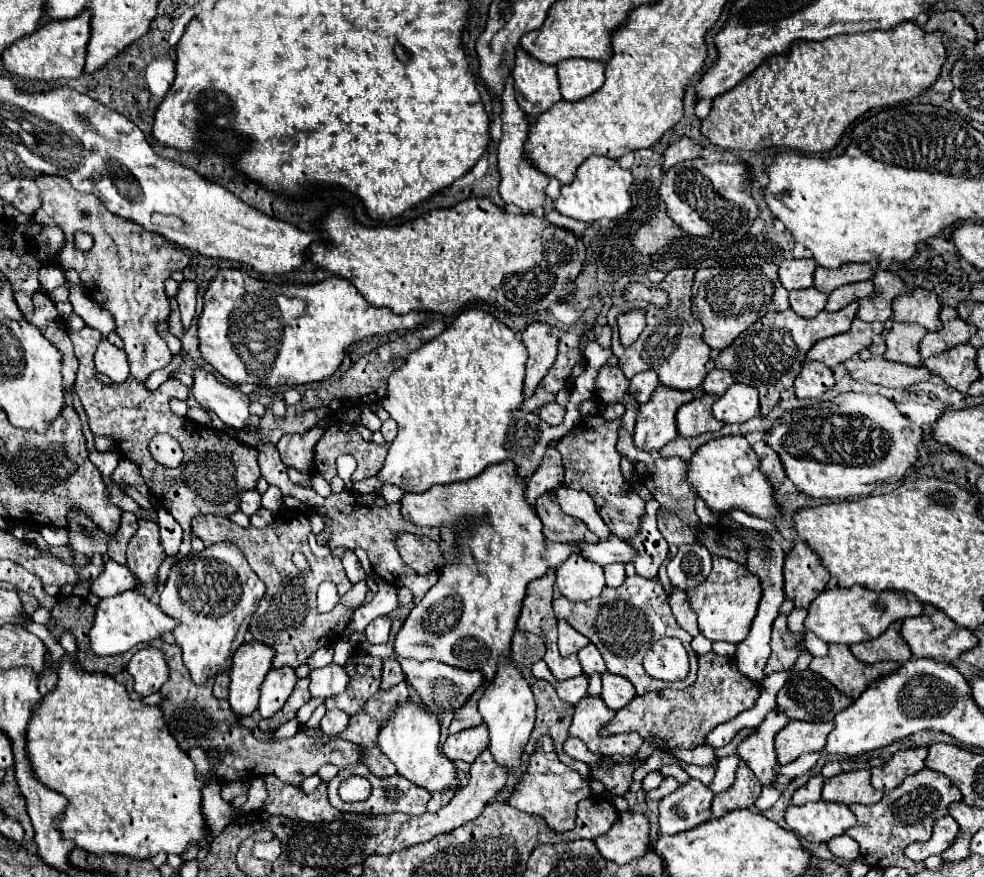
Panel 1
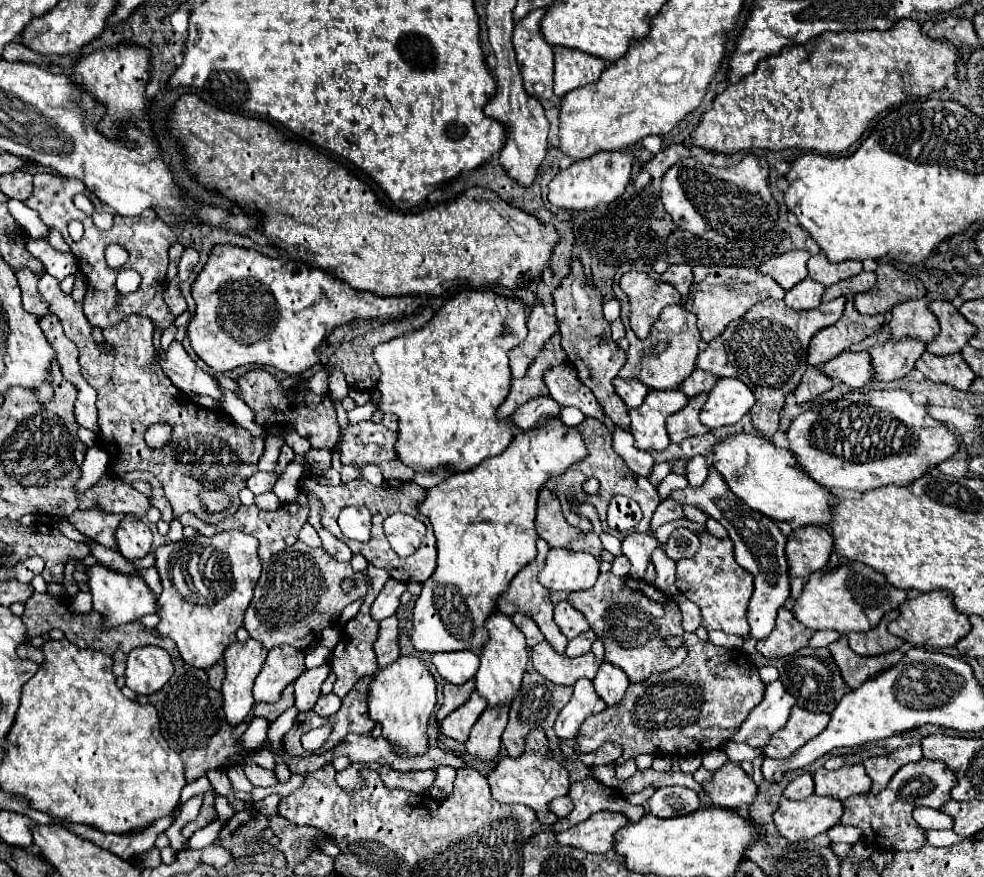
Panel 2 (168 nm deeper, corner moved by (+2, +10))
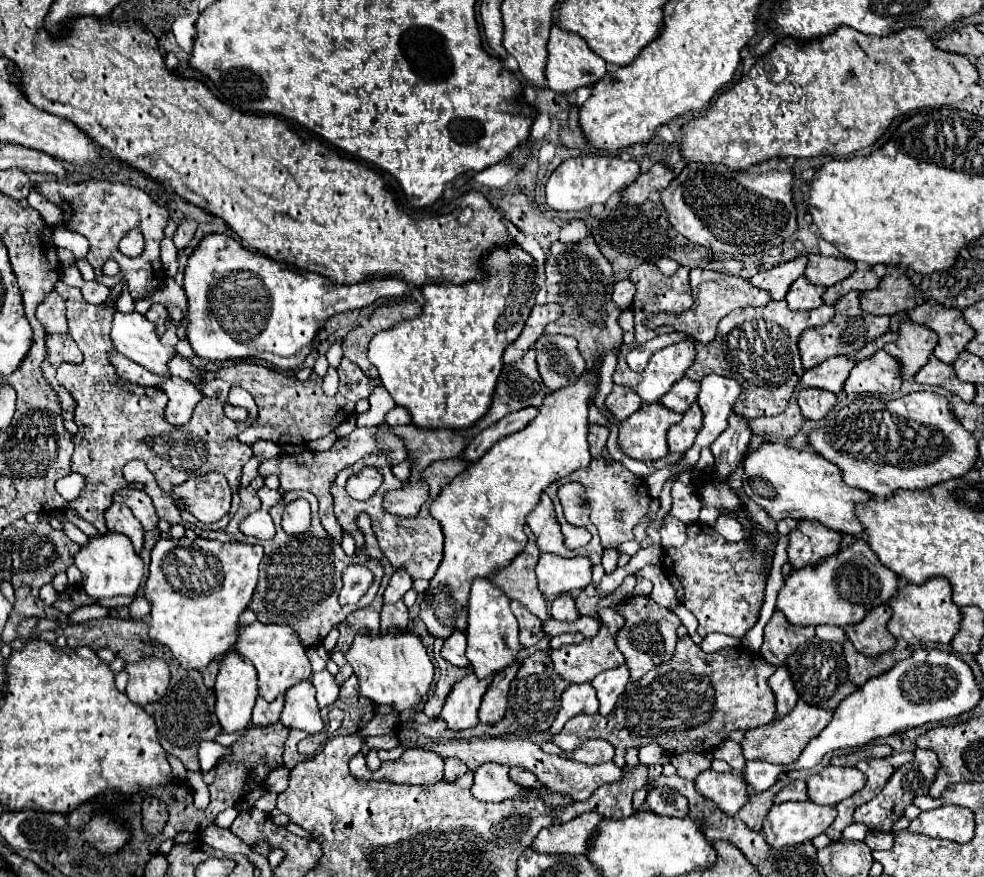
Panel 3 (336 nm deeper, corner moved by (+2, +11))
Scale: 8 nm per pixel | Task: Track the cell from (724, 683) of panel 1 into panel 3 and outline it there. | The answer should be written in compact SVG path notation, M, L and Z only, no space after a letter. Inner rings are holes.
M681 636L671 662L655 666L637 682L629 682L611 714L571 718L561 734L553 736L553 742L565 752L575 752L583 742L603 738L615 746L613 762L621 768L629 748L641 748L651 742L669 754L711 752L733 730L747 732L773 720L775 698L767 686L767 678L773 672L773 664L769 666L761 654L753 654L743 646L705 654L691 636Z

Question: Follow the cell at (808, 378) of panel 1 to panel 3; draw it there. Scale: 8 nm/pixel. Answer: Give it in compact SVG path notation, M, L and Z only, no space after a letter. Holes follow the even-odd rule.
M803 388L797 396L799 408L805 418L811 420L821 420L835 404L837 396L827 390L817 390L817 388Z

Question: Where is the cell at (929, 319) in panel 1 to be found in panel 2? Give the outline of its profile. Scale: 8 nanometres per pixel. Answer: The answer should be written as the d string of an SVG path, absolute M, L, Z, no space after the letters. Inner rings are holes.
M929 295L915 299L915 301L899 303L893 307L891 311L893 319L889 327L891 327L891 335L895 341L911 337L927 345L939 333L937 317L929 311L927 303L929 303Z

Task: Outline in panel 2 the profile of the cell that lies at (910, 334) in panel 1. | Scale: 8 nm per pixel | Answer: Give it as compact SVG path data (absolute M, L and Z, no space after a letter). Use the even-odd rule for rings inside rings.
M889 339L885 345L869 347L867 351L871 355L871 381L887 383L905 377L915 367L915 361L921 357L925 347L917 339Z

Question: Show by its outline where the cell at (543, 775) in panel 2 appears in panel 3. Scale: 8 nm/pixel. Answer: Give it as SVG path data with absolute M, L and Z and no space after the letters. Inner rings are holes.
M485 762L475 770L473 796L481 802L503 802L507 798L521 798L527 792L527 788L511 780L509 766Z

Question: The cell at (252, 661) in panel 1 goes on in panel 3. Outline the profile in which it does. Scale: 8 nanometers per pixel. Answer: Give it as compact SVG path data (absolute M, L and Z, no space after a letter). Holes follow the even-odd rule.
M235 650L225 654L225 658L221 660L221 670L219 670L213 690L217 696L215 714L223 726L223 732L235 732L235 730L245 728L251 722L251 710L257 700L257 672L255 672L253 662L249 662Z

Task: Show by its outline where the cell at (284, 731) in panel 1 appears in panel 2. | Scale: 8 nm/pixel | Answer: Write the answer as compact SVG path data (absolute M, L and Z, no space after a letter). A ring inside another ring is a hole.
M253 719L249 729L241 735L241 739L237 741L237 745L241 745L245 751L255 751L255 749L263 749L265 741L267 741L267 727L269 723L265 719Z

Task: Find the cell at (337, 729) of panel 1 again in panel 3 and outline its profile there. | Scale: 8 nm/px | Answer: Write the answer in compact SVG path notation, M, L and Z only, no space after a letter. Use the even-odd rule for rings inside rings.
M323 670L323 672L313 674L311 682L317 688L317 704L319 704L319 708L333 706L337 696L339 696L339 686L337 686L335 678L327 670Z

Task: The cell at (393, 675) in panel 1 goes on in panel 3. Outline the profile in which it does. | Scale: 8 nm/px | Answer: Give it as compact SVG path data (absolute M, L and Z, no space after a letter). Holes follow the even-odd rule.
M397 602L393 606L383 606L383 610L381 610L381 634L385 634L391 628L403 630L407 624L409 624L409 616L407 616L407 606L403 602Z

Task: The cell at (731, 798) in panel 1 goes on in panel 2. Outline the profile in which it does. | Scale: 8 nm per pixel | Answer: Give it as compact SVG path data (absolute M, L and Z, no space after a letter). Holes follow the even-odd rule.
M727 761L725 767L717 769L711 781L703 783L703 789L713 805L739 811L747 809L757 795L753 779L733 761Z

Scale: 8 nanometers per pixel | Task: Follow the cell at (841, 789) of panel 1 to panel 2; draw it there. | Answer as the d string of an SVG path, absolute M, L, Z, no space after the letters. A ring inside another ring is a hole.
M863 765L841 767L837 771L827 771L821 767L813 773L813 783L815 795L833 797L839 801L845 801L851 795L861 795L871 789L871 779L865 773Z

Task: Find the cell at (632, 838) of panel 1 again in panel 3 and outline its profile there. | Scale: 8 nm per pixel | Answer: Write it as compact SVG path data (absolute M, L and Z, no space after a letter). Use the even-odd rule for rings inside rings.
M585 812L567 824L543 828L533 840L533 848L545 854L565 852L565 854L585 854L589 850L589 842L597 832L599 824L605 818L599 812Z

